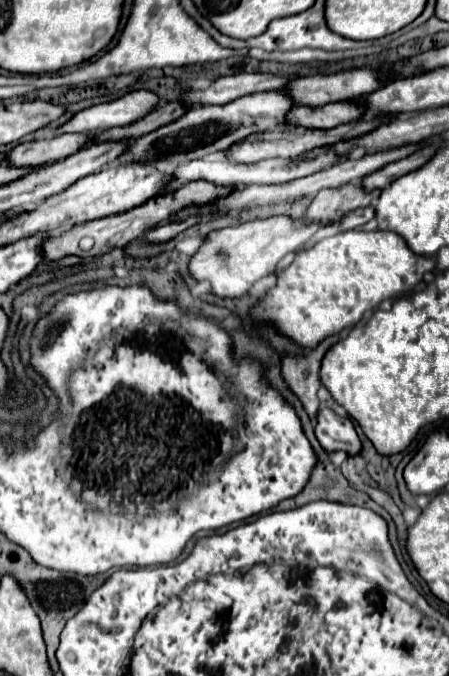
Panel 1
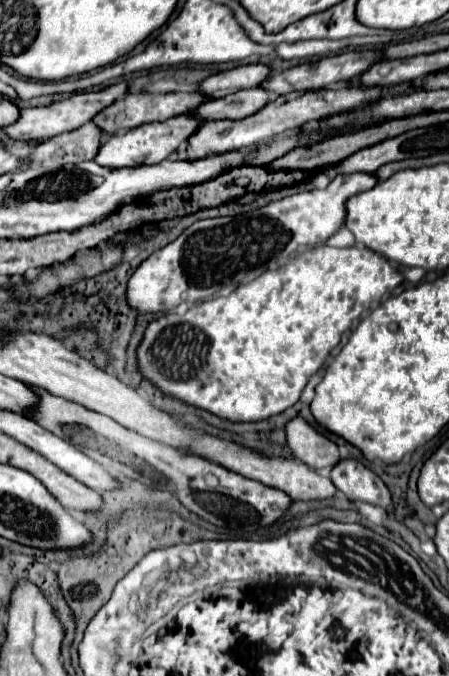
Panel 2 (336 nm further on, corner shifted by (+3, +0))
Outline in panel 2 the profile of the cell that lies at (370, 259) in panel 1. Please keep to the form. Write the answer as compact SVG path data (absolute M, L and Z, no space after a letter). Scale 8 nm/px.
M315 246L311 250L305 250L301 254L297 254L295 258L291 258L285 266L281 266L279 270L273 270L273 272L267 272L267 274L261 274L259 278L255 278L253 282L249 284L243 284L239 286L235 292L231 292L227 298L213 298L213 300L207 300L191 310L187 310L183 316L179 314L165 314L157 320L153 320L147 330L145 330L145 338L137 350L137 356L139 356L139 370L145 378L149 378L161 392L165 394L171 394L187 404L193 404L197 408L203 408L203 410L209 410L221 418L227 418L227 420L233 420L233 422L257 422L257 420L265 420L269 416L275 416L283 410L287 410L289 406L293 406L307 380L319 370L319 366L325 362L327 354L339 344L341 340L341 334L351 326L351 322L355 318L359 318L365 310L369 310L369 306L373 302L381 302L385 298L385 294L391 294L399 284L403 282L403 274L389 264L387 258L363 248L363 246L351 246L351 248L331 248L331 246Z

